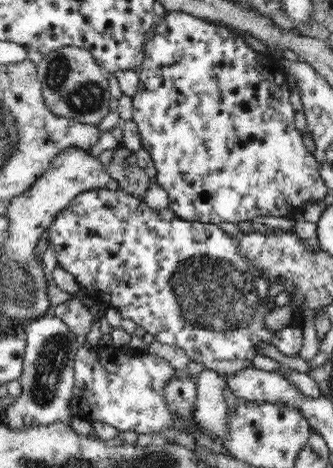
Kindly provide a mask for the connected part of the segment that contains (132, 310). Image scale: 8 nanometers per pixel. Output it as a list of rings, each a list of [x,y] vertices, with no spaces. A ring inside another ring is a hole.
[[[101,188],[81,192],[81,194],[75,196],[59,212],[49,227],[48,234],[57,254],[58,267],[65,269],[65,271],[75,276],[82,291],[86,292],[95,302],[103,303],[105,306],[119,310],[123,318],[133,320],[137,326],[139,325],[147,333],[153,335],[155,341],[169,344],[169,346],[177,346],[177,348],[185,350],[191,362],[201,362],[205,366],[205,369],[214,370],[221,377],[226,378],[229,374],[233,374],[233,372],[239,372],[243,368],[254,366],[253,358],[259,355],[255,346],[259,342],[270,342],[273,346],[277,346],[285,356],[297,357],[299,352],[301,352],[304,333],[300,325],[292,323],[285,326],[283,330],[277,330],[277,334],[272,334],[269,330],[265,330],[265,317],[272,311],[272,309],[266,306],[266,296],[269,294],[272,280],[266,274],[262,274],[262,271],[258,270],[250,260],[242,256],[239,243],[231,238],[231,235],[223,231],[219,225],[181,220],[169,207],[159,212],[153,211],[143,200],[139,200],[123,192],[121,189],[113,191]]]

